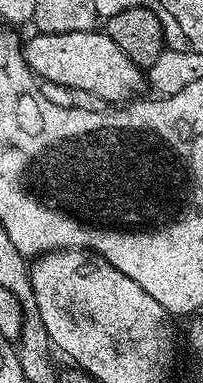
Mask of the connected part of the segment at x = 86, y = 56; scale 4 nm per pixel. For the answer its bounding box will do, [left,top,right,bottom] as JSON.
[24,30,148,106]

